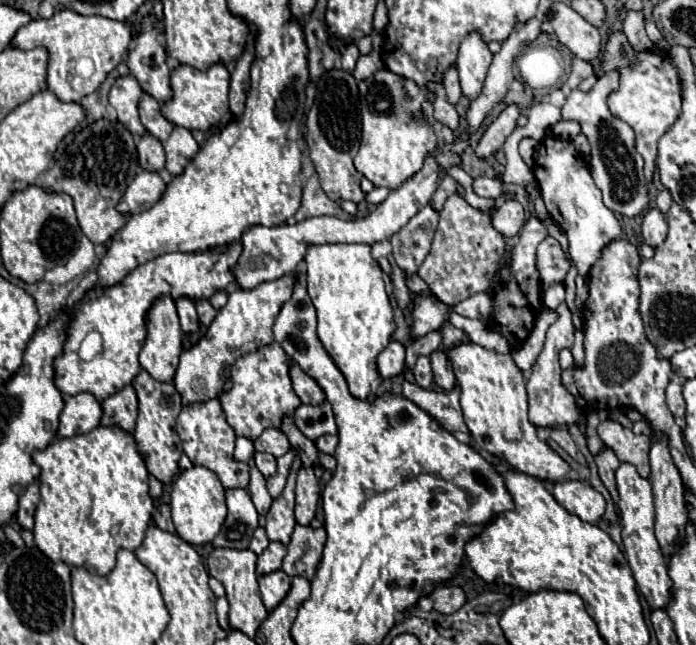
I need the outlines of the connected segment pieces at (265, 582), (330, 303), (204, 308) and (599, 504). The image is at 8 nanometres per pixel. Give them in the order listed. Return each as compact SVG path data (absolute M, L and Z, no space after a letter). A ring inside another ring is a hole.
M273 571L269 575L259 577L259 589L263 605L267 607L267 611L273 611L291 589L291 579L283 571Z
M309 245L305 255L307 293L317 309L317 335L357 399L367 399L371 385L379 381L377 355L395 331L383 271L369 251L369 245Z
M201 301L201 303L197 305L197 315L199 315L199 323L201 323L203 327L209 327L209 325L213 323L217 311L211 307L209 301Z
M575 479L575 481L557 481L553 485L553 497L561 507L569 513L577 515L587 523L597 523L605 513L605 497L593 489L591 485Z

